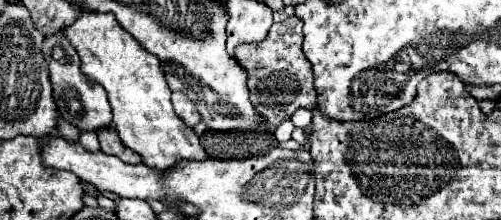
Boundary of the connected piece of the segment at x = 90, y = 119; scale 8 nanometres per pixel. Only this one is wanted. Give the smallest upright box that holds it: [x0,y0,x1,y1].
[42,32,112,132]

